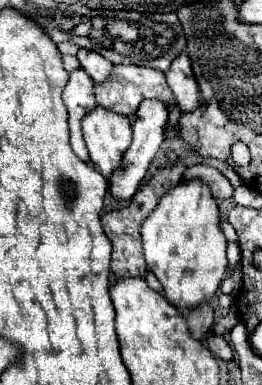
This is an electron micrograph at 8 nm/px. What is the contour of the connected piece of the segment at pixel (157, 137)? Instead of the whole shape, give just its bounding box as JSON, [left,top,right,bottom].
[111,100,169,200]

